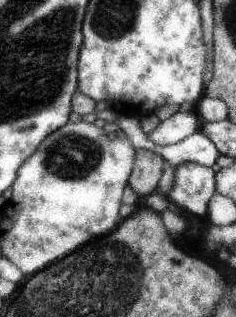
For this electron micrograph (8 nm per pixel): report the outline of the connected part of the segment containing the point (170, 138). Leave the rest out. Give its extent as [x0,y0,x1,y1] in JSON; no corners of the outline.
[147,111,200,147]

